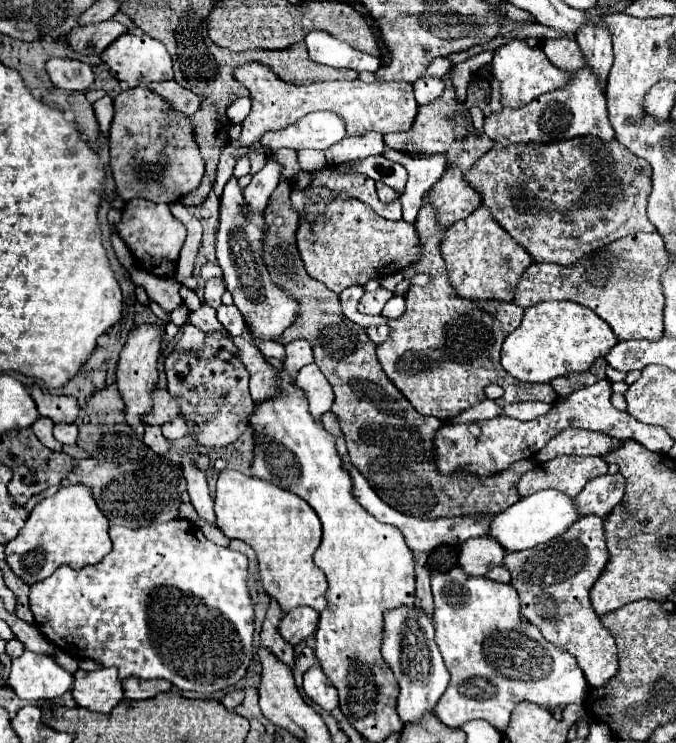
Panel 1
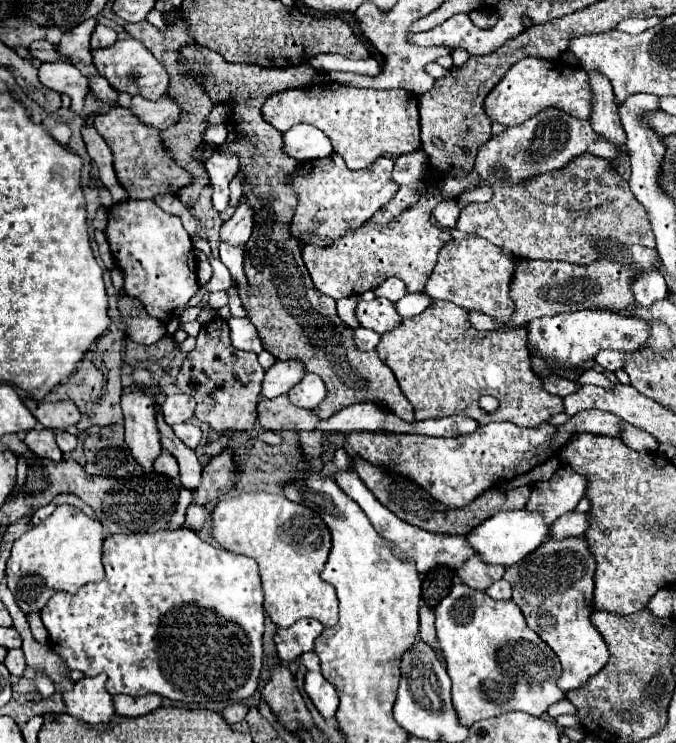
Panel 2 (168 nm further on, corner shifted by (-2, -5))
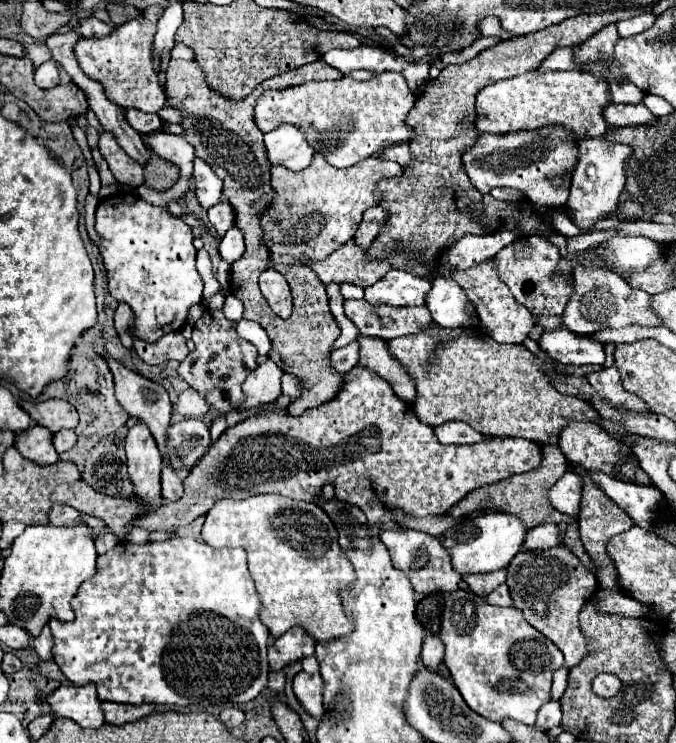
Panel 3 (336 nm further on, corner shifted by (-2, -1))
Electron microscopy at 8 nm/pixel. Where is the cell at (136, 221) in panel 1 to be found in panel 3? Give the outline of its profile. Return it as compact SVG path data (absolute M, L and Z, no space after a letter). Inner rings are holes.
M118 192L100 200L96 208L100 256L108 274L108 290L134 312L130 334L144 342L158 342L164 334L182 330L190 306L202 302L202 280L196 270L196 248L190 226L136 194Z

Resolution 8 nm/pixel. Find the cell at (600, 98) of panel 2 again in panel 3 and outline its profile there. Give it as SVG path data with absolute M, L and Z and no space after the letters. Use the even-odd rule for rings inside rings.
M606 136L584 140L578 144L578 164L572 174L572 188L566 202L568 214L580 230L586 230L588 226L594 226L600 220L610 218L618 208L618 198L624 190L624 162L632 154L630 146L624 144L612 144L606 140Z

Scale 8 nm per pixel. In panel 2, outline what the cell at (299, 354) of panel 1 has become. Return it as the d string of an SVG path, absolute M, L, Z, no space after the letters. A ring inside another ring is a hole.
M284 360L284 362L276 362L264 376L262 382L262 396L264 398L276 398L280 394L288 394L298 382L300 378L304 378L306 370L302 362L296 360Z

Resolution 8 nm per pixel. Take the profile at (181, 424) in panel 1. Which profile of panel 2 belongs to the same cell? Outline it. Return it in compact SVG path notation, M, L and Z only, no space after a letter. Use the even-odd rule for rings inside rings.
M184 422L184 424L176 424L176 426L172 426L172 430L174 430L174 434L176 434L188 448L194 450L194 448L200 444L202 430L200 430L196 424L192 424L192 422Z

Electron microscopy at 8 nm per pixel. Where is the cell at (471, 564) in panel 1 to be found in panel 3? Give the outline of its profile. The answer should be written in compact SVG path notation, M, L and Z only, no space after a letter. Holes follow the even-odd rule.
M502 568L502 570L490 572L490 574L466 574L464 580L466 580L466 584L470 586L470 590L476 596L486 598L496 586L500 586L500 584L506 582L506 570Z

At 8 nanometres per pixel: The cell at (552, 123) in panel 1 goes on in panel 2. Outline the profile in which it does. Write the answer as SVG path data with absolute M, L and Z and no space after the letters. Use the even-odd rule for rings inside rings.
M548 108L532 116L520 126L506 128L504 134L490 138L484 146L480 146L476 154L474 170L480 174L482 180L504 178L506 182L514 184L514 182L528 180L540 172L558 170L566 166L572 158L584 152L602 156L606 160L614 160L618 156L616 146L602 134L596 134L588 120L578 120L578 118L572 118L570 114L564 114L564 110Z

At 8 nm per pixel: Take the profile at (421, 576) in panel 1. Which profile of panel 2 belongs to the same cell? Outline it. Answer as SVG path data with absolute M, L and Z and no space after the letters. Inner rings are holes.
M430 606L420 608L420 638L428 644L434 644L436 630L434 630L434 610Z

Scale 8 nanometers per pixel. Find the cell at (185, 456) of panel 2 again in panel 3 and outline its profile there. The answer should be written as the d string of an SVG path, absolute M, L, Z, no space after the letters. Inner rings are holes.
M102 338L96 340L92 346L94 346L94 350L96 350L96 352L108 362L108 366L110 366L110 372L112 372L112 376L114 376L114 386L116 386L116 400L120 402L120 406L122 406L130 416L138 416L142 422L146 422L146 426L150 428L150 432L152 432L152 436L154 436L158 448L160 448L162 452L166 452L166 444L168 444L168 440L166 440L166 430L168 430L168 426L170 426L172 404L170 404L168 392L164 390L164 386L150 382L148 378L144 378L144 376L140 376L140 374L128 370L124 364L120 364L120 362L114 360L114 358L110 358L110 354L108 354L106 348L104 348Z

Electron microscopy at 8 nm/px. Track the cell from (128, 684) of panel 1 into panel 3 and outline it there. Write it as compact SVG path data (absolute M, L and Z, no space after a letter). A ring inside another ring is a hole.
M102 702L102 712L106 716L108 724L114 726L122 726L126 722L136 722L148 714L154 712L152 704L140 704L140 706L132 706L132 704L116 704L116 702Z

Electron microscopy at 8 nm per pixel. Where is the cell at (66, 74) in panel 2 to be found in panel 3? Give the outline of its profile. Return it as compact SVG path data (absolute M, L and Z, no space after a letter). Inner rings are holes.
M54 60L44 62L42 66L36 68L34 72L34 80L40 88L54 88L60 84L60 76L58 76L58 66L54 64Z

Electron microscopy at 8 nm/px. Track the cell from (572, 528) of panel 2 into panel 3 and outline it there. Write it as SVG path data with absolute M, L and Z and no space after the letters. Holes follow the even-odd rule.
M540 524L528 530L528 538L524 538L524 550L548 550L558 544L558 526L556 524Z

